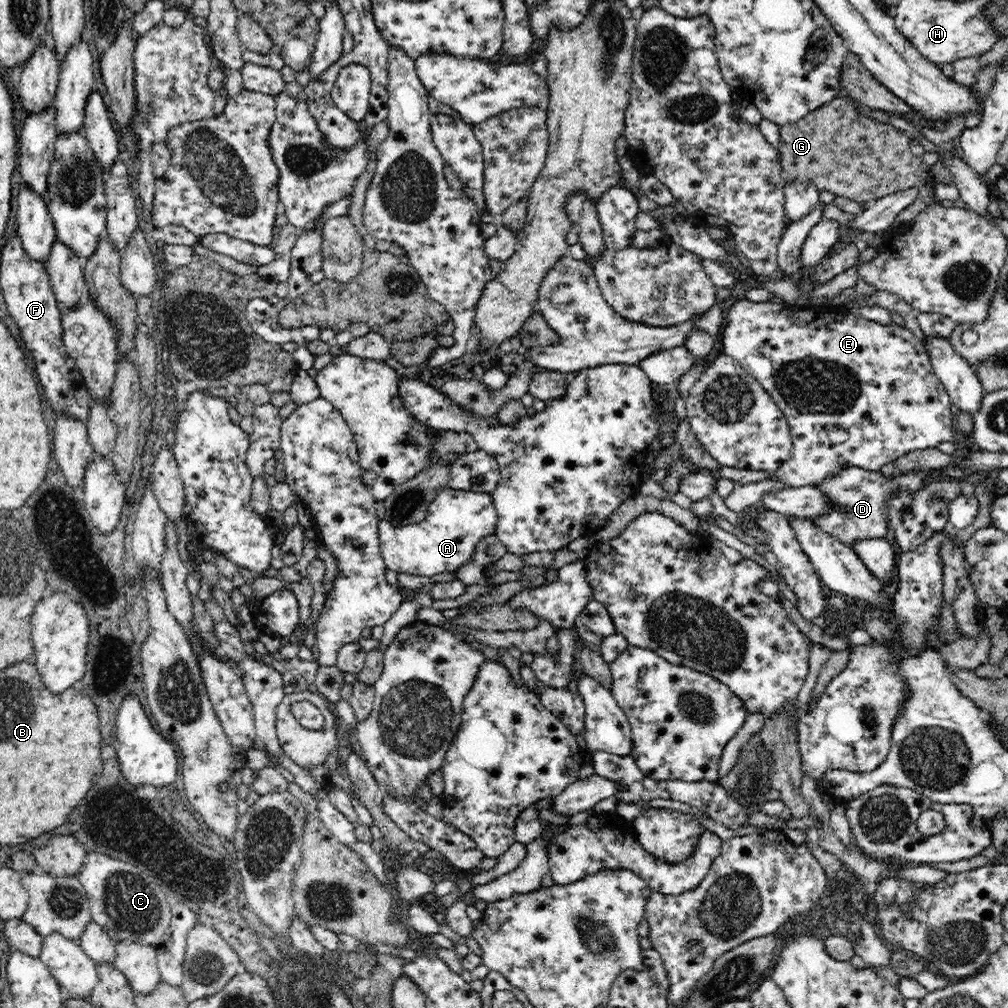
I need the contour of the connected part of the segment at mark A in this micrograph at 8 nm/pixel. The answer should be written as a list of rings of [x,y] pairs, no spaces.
[[[447,487],[441,490],[436,498],[433,498],[425,518],[420,522],[408,526],[392,526],[386,519],[380,521],[381,554],[387,568],[397,573],[403,572],[404,574],[414,574],[414,576],[436,576],[442,572],[456,572],[460,566],[472,560],[475,546],[482,538],[495,534],[497,520],[498,515],[493,505],[491,493],[454,490]]]

